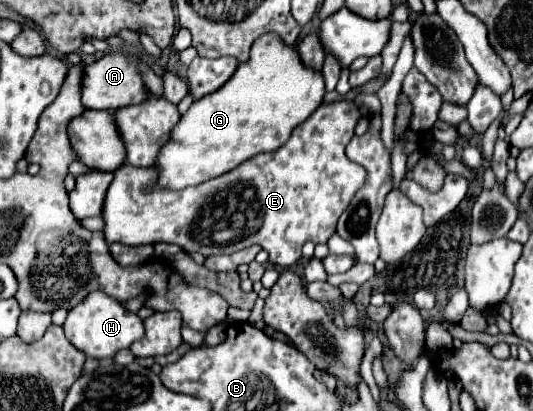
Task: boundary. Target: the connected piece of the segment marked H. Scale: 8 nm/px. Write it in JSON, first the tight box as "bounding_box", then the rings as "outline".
{"bounding_box":[63,291,145,359],"outline":[[[91,291],[87,299],[77,303],[77,307],[69,311],[63,329],[65,337],[77,349],[95,359],[111,359],[119,349],[127,349],[135,339],[141,339],[145,335],[143,319],[137,313],[125,309],[121,301],[105,295],[103,291]]]}

